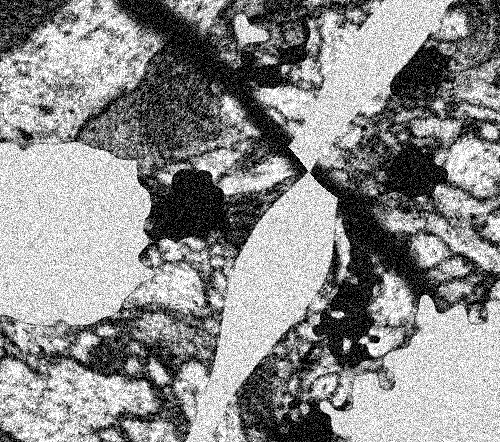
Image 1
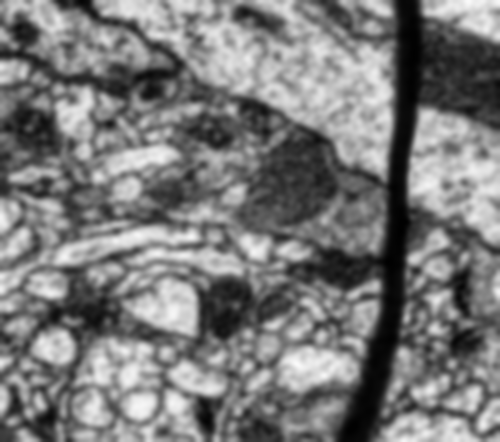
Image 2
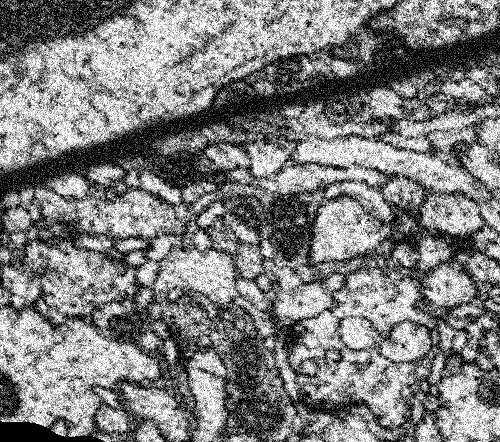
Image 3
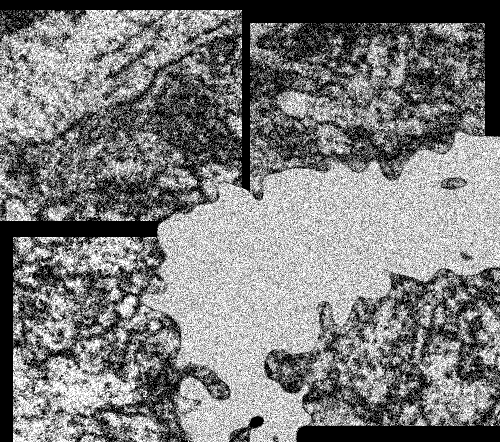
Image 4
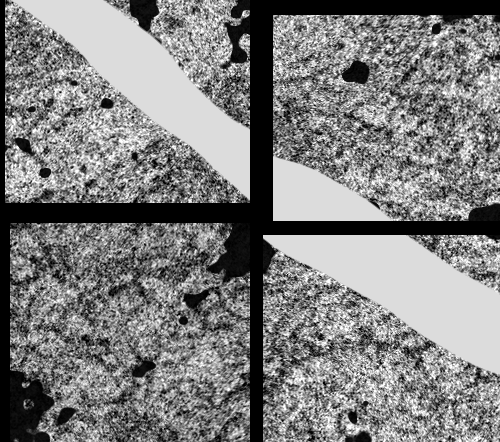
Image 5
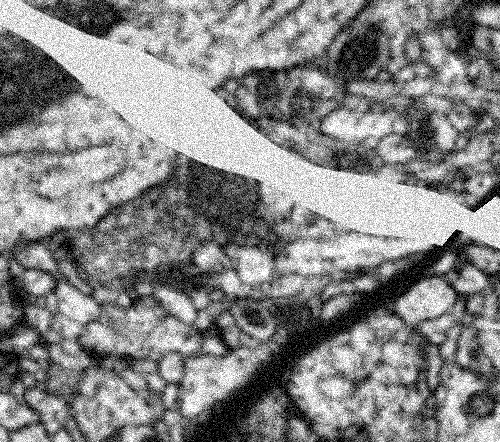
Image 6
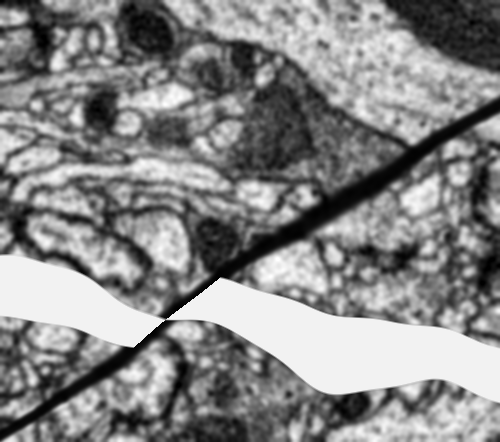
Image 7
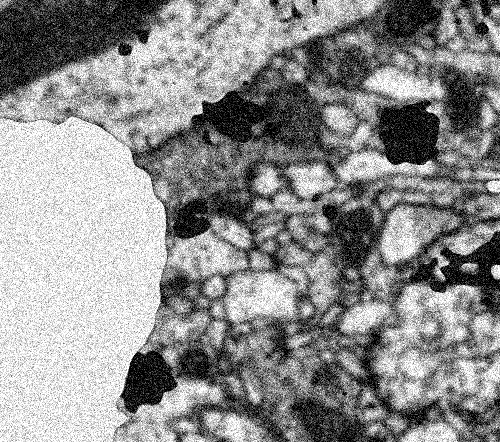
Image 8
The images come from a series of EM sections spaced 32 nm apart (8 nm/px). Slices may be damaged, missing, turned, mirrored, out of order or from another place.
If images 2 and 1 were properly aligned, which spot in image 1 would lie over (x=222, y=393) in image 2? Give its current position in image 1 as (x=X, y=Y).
(x=300, y=338)

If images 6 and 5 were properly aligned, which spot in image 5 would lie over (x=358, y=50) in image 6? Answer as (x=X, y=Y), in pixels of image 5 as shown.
(x=390, y=49)

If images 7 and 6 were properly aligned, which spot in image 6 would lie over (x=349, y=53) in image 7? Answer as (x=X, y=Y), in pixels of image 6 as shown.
(x=129, y=134)

